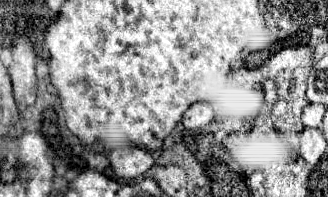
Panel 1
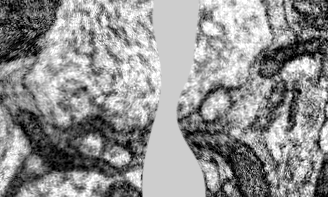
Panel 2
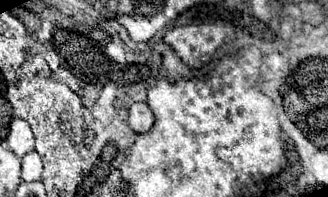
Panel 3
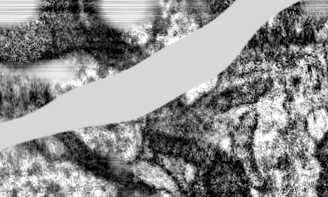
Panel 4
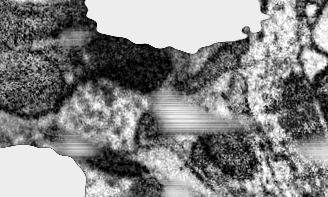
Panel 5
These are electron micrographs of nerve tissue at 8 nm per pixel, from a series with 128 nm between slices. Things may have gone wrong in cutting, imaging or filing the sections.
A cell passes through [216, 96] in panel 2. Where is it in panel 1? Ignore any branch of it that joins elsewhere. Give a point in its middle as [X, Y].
[200, 114]

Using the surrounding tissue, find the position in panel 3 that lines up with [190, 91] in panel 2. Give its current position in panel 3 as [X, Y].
[157, 110]

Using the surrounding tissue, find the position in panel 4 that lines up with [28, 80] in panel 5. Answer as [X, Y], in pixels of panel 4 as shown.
[25, 31]

